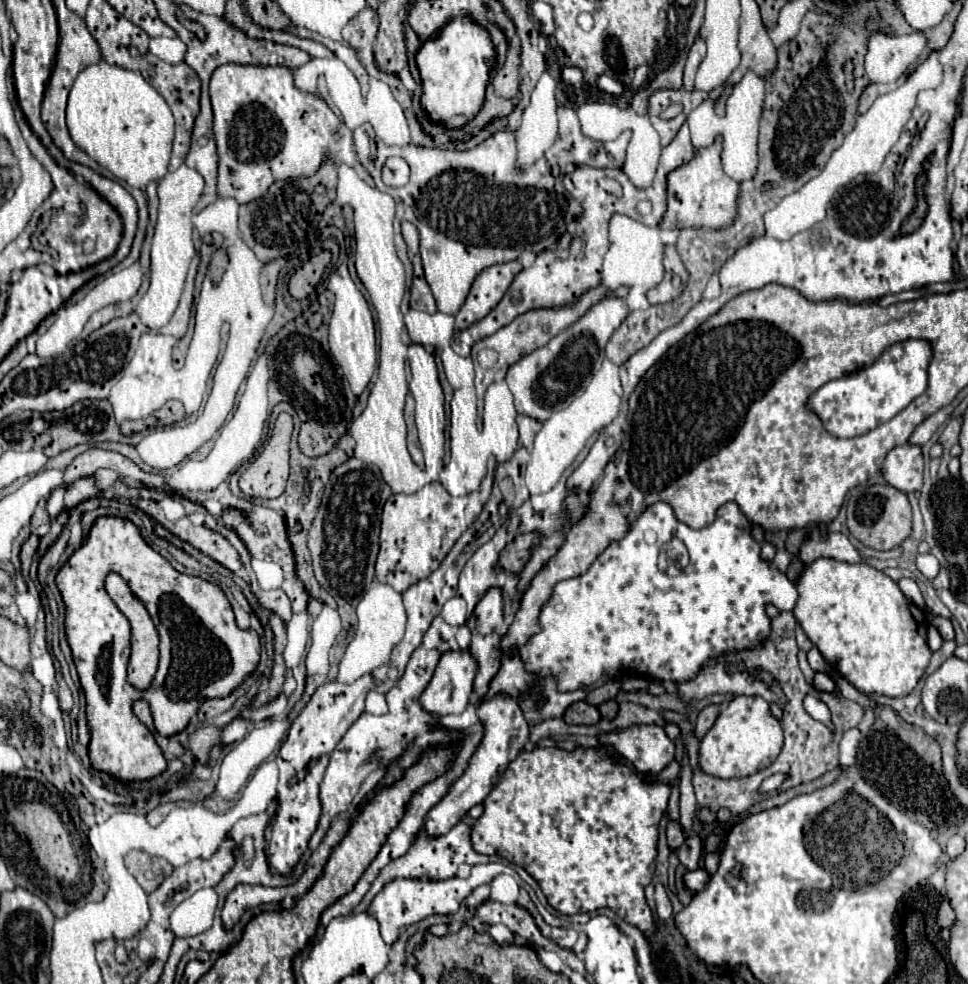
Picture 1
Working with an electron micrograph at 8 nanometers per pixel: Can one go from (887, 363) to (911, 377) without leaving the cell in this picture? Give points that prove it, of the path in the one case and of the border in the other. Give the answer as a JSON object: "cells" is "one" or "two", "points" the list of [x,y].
{"cells":"one","points":[[905,389],[914,380]]}

